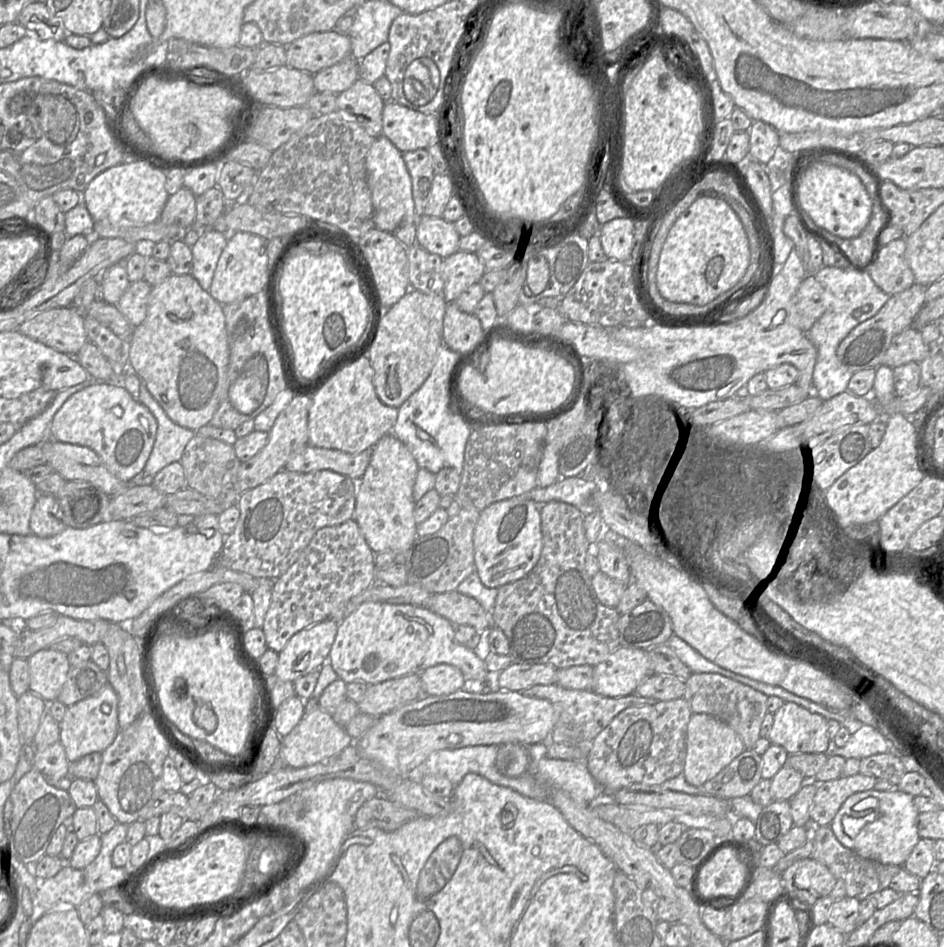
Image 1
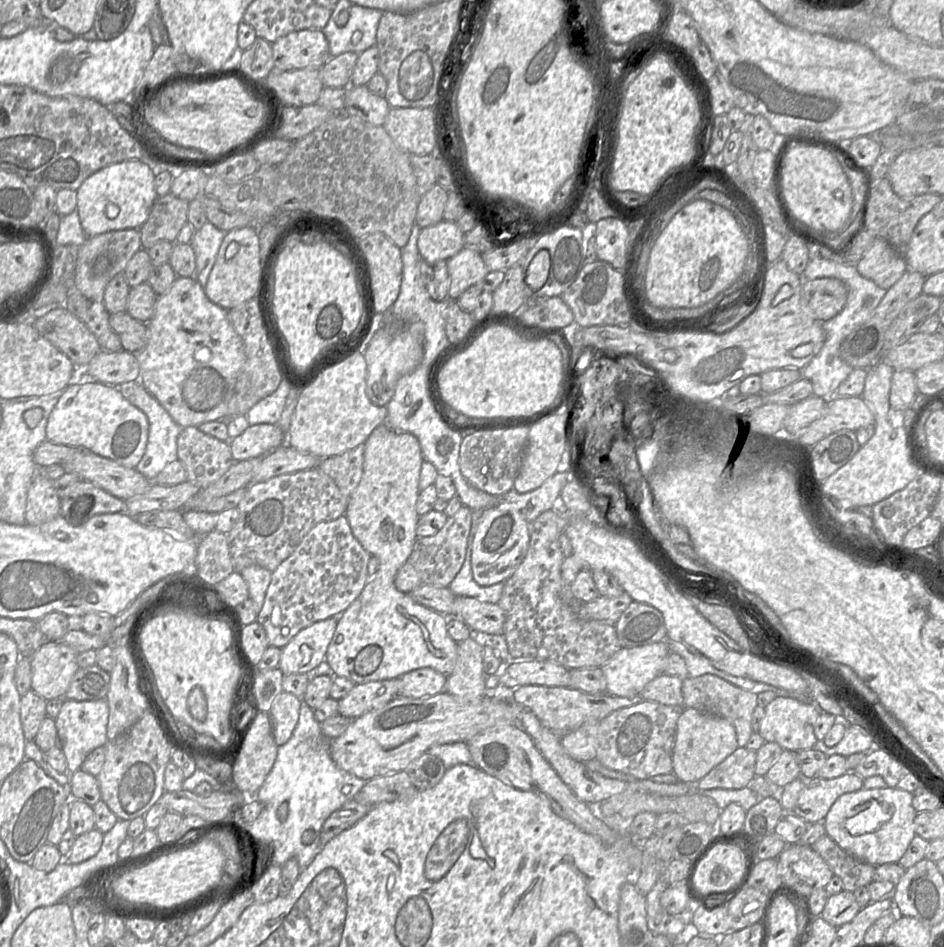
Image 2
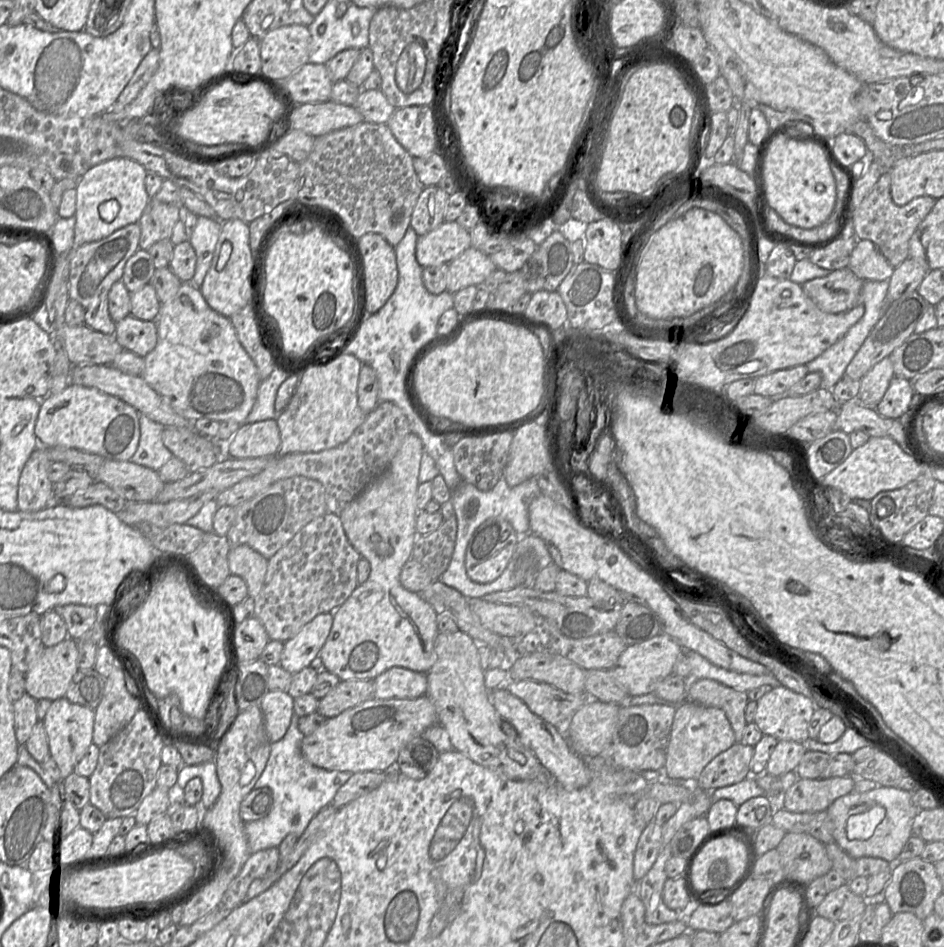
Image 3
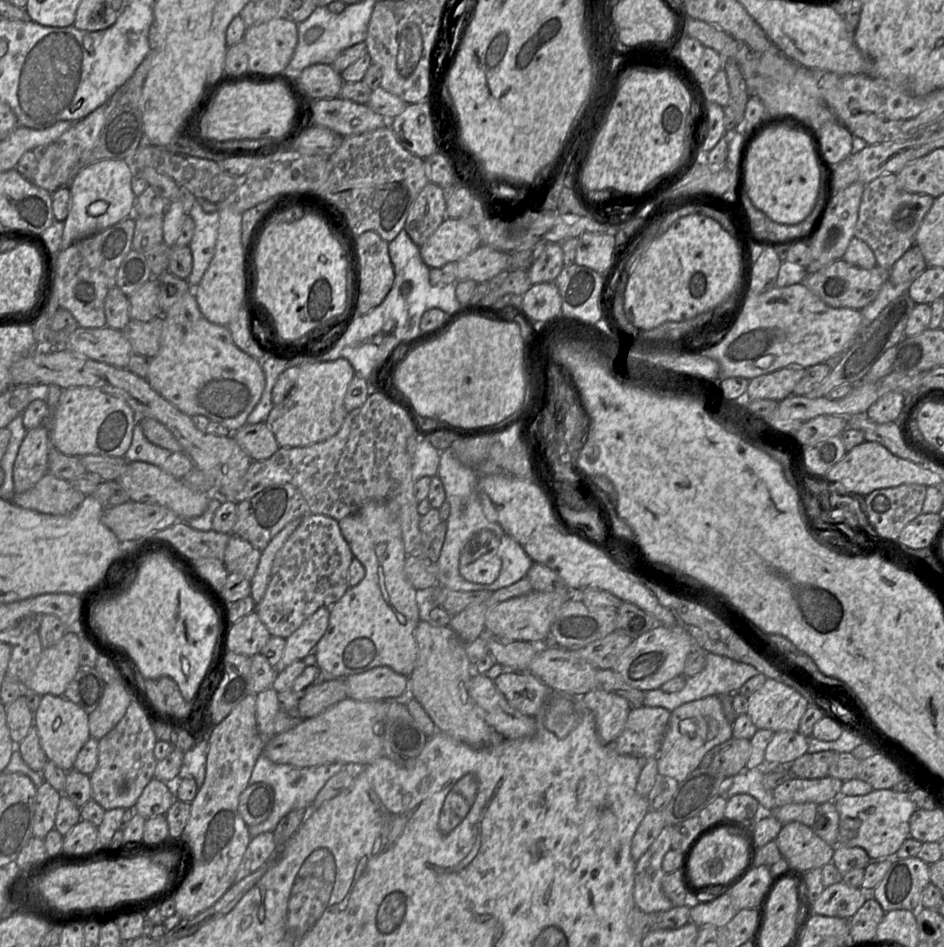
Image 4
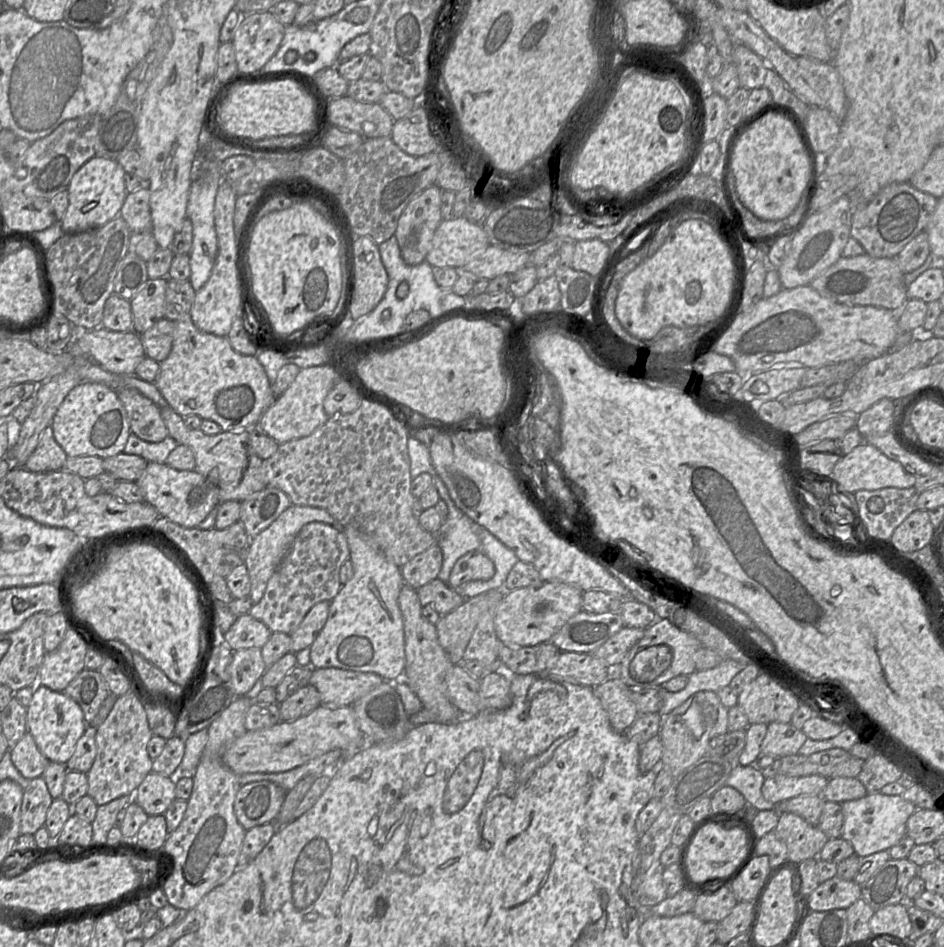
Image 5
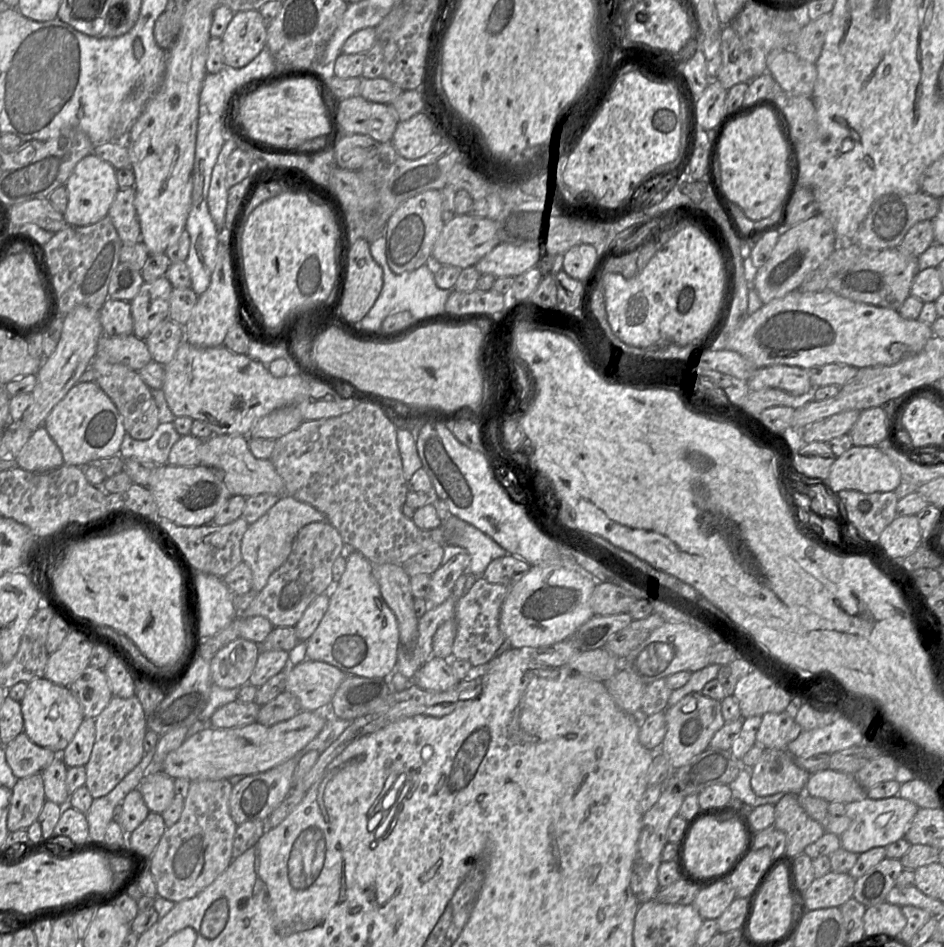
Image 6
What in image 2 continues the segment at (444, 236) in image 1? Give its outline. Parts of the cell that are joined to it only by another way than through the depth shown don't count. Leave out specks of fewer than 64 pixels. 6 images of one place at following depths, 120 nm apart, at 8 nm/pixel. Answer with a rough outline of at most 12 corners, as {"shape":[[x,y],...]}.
{"shape":[[455,221],[421,228],[422,260],[448,260],[464,248]]}

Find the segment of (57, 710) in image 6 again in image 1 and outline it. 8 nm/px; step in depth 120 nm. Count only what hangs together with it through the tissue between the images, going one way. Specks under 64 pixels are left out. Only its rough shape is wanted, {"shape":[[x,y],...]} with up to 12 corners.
{"shape":[[106,683],[68,706],[59,742],[70,764],[102,753],[119,732]]}

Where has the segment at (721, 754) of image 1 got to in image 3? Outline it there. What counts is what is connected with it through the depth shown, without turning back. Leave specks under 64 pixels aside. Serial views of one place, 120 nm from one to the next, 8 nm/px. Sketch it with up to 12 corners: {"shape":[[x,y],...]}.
{"shape":[[676,706],[663,779],[695,781],[734,743],[723,710]]}

